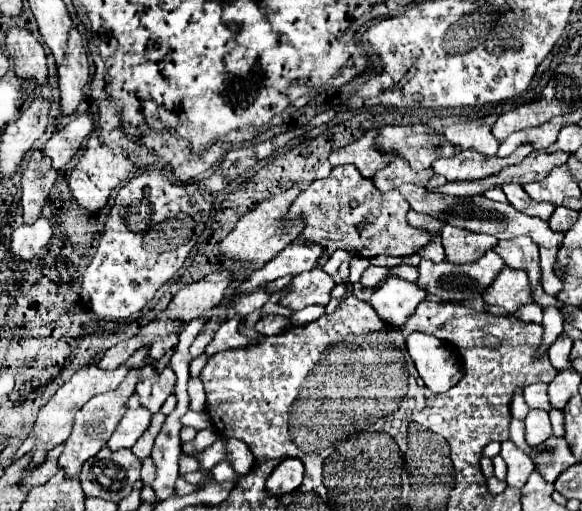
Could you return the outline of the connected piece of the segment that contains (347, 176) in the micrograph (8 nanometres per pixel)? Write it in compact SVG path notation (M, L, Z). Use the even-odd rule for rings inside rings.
M338 166L332 168L330 176L314 180L308 190L304 190L290 210L286 212L286 222L302 220L304 228L302 234L298 234L296 242L302 244L320 244L332 254L338 248L344 248L352 252L354 256L374 258L380 254L386 256L410 256L416 254L424 244L432 240L426 232L412 228L406 222L406 212L410 210L408 202L400 196L398 190L380 192L372 186L370 180L362 178L360 172L354 166ZM368 220L368 226L358 232L356 224Z

